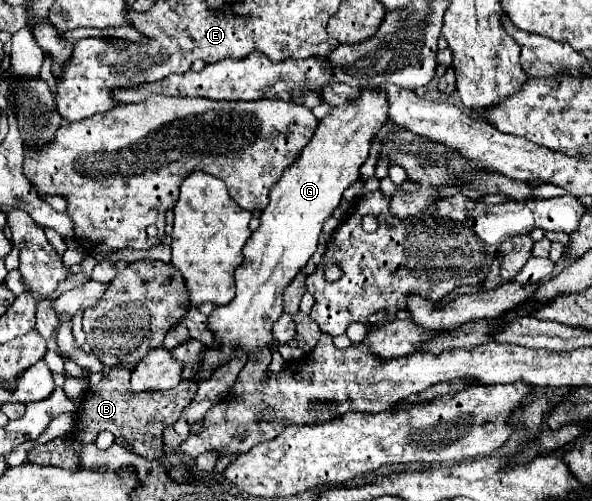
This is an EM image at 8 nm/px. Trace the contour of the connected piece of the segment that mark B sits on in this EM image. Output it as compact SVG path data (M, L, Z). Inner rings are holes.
M117 366L111 370L95 388L89 388L83 396L75 416L75 430L61 438L35 446L33 450L29 450L27 460L33 464L51 464L59 468L79 470L83 468L79 458L81 448L89 442L95 442L101 430L109 430L113 436L125 438L129 442L129 448L143 458L159 458L163 448L163 428L175 424L181 410L191 402L191 396L195 396L195 392L187 392L187 388L197 386L191 384L191 380L181 380L177 388L171 388L167 392L131 392L130 379L131 370L126 367Z

